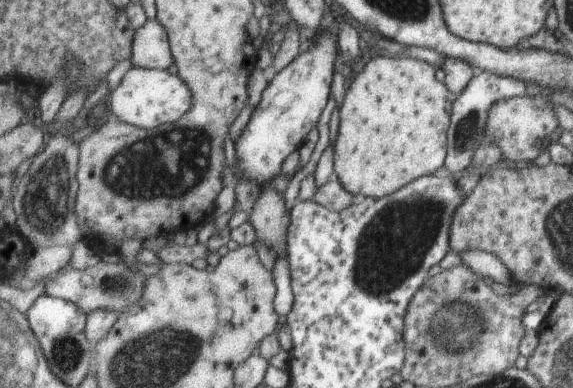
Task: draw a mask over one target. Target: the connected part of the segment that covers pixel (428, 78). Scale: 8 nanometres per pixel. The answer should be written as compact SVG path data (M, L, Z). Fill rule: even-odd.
M408 56L365 58L339 111L339 133L334 143L335 178L356 198L382 198L412 181L443 169L448 154L448 132L458 98L445 82L435 77L437 69L421 59Z

